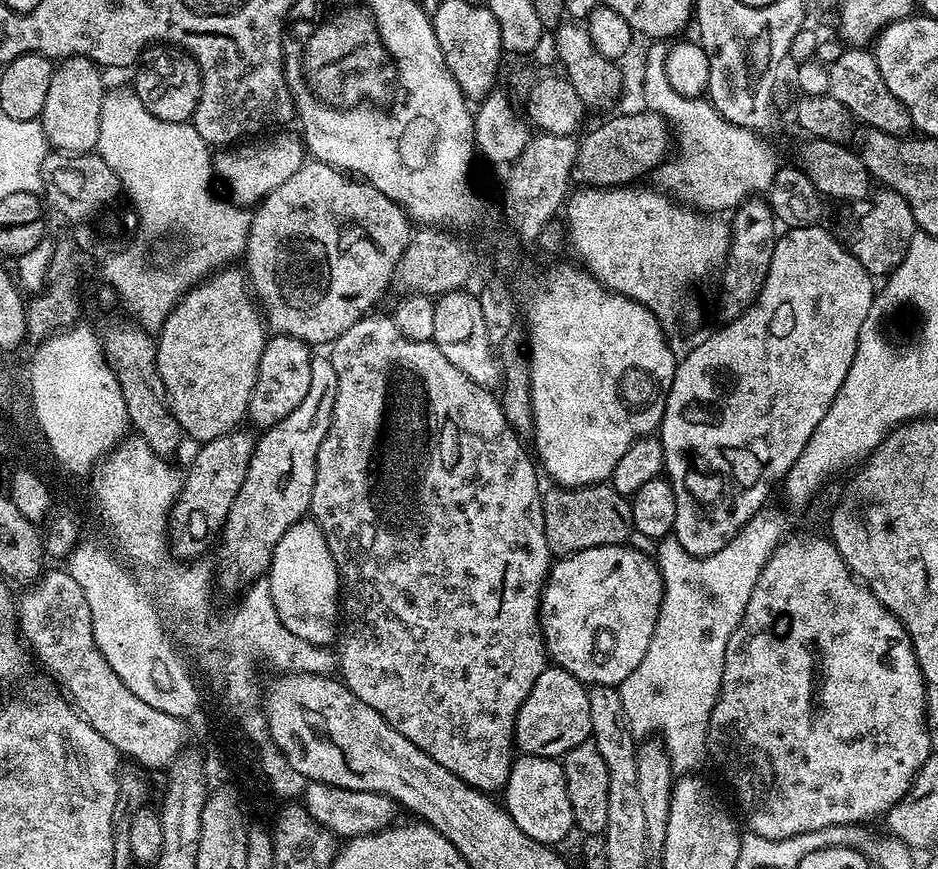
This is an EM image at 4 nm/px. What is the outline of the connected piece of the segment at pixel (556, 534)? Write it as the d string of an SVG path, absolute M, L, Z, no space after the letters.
M610 484L588 485L585 488L552 486L543 493L543 528L553 557L563 558L594 546L625 543L631 537L631 501Z

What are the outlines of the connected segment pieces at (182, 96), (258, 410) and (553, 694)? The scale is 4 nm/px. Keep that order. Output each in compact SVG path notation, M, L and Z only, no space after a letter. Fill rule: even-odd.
M154 44L144 49L134 65L134 87L142 106L162 118L162 122L189 123L200 101L200 67L183 48L171 44Z
M272 334L264 341L262 358L258 364L258 378L256 389L250 398L247 419L253 420L260 430L273 428L290 410L298 407L298 402L306 398L310 391L310 366L314 359L314 352L303 340L296 340L292 336Z
M545 667L516 715L515 747L525 756L563 758L574 746L589 743L591 734L586 685L561 668Z

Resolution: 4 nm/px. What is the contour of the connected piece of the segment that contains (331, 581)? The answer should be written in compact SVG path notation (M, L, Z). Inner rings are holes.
M299 520L282 534L266 579L278 618L282 618L282 626L286 626L290 634L298 634L298 638L321 646L331 645L331 640L333 643L337 639L338 617L342 612L340 575L315 520Z

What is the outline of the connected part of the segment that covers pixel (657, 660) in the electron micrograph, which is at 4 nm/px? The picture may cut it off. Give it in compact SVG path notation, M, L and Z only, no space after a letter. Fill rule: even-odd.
M763 508L756 512L716 554L690 556L682 549L675 535L665 536L655 545L654 559L663 578L664 590L661 593L654 634L650 638L646 658L642 658L630 678L618 685L618 691L622 698L624 723L629 733L637 738L655 734L663 740L670 766L677 777L695 773L700 770L696 768L702 767L704 760L706 764L709 759L708 727L716 699L720 696L722 670L730 634L734 634L738 622L744 617L746 604L758 576L784 538L782 516L770 509Z

